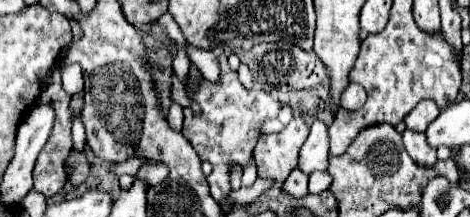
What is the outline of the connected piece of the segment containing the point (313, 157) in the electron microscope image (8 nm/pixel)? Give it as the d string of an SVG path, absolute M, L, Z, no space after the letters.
M314 121L310 127L310 135L300 149L298 169L306 175L314 171L326 171L328 167L328 131L322 121Z

